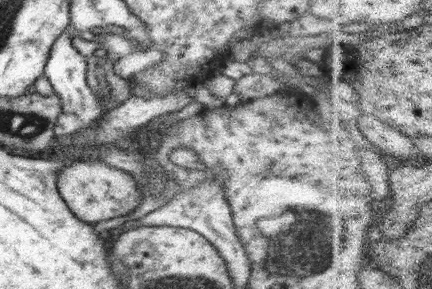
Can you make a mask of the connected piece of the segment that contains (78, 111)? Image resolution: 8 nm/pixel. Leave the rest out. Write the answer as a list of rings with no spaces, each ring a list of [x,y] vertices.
[[[68,25],[61,32],[61,35],[58,35],[56,41],[53,42],[53,47],[50,49],[50,54],[44,67],[43,75],[51,82],[54,93],[62,99],[62,114],[55,123],[55,139],[59,142],[67,142],[80,129],[89,129],[97,126],[100,117],[106,113],[101,109],[98,97],[95,97],[95,92],[91,91],[86,80],[86,73],[91,60],[83,56],[71,44],[73,38],[78,35],[79,31]]]

